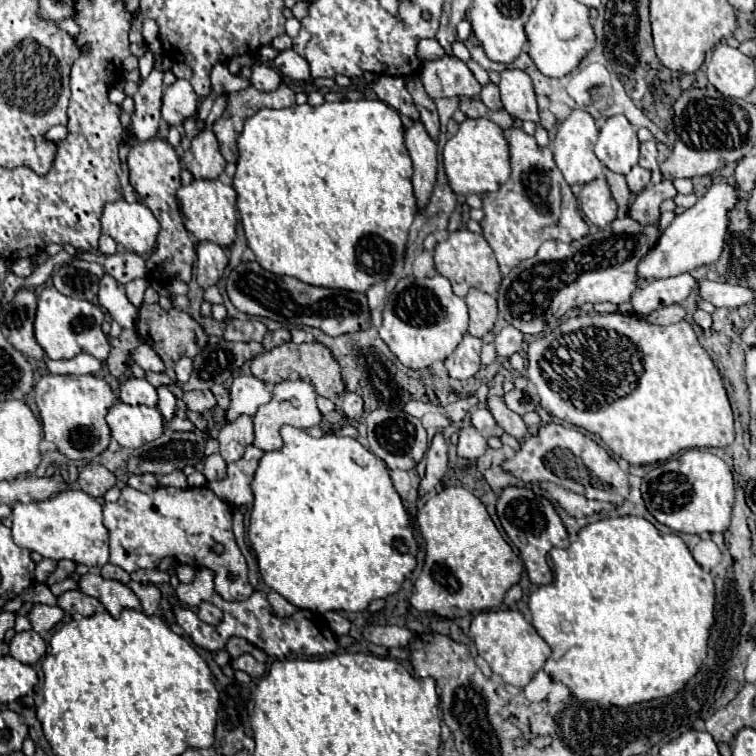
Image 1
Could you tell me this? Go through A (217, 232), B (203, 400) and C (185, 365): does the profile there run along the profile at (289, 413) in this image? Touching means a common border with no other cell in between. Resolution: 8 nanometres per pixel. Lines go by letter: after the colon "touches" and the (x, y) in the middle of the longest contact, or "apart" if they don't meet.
A: apart
B: apart
C: apart

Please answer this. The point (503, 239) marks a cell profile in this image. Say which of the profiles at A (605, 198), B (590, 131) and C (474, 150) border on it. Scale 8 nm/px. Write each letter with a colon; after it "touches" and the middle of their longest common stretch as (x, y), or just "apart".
A: touches (580, 210)
B: touches (558, 168)
C: touches (510, 165)

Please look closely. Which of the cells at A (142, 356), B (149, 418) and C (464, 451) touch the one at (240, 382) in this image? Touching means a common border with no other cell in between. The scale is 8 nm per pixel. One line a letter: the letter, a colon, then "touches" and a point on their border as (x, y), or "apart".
A: apart
B: apart
C: apart

